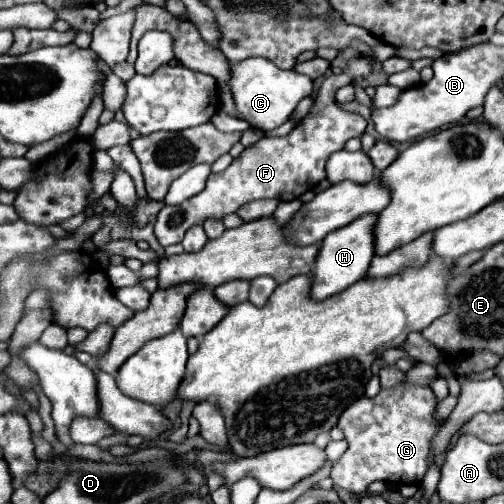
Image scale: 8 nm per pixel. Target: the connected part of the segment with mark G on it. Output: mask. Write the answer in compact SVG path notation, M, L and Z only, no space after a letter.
M412 384L382 388L374 398L362 396L350 404L338 420L338 428L346 436L348 450L332 466L330 478L334 480L334 486L352 494L362 494L368 484L376 480L398 486L420 484L430 466L432 440L442 426L442 422L434 416L436 404L438 400L428 386Z

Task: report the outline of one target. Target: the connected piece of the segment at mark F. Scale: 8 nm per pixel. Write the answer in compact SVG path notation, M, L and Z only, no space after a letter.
M380 42L370 50L370 54L360 54L360 56L348 60L348 66L344 72L340 72L338 76L332 74L324 80L324 84L318 92L318 98L314 102L314 108L302 120L302 124L298 128L294 128L288 136L284 136L284 138L264 136L254 146L246 148L224 172L210 174L206 180L206 188L200 194L188 198L186 202L178 204L178 206L164 206L158 212L158 220L154 226L158 242L162 246L178 244L178 242L182 242L182 238L190 226L202 224L208 218L222 220L224 216L236 212L246 202L260 200L260 198L294 200L294 198L302 196L306 190L312 190L320 180L326 178L324 166L326 166L326 160L330 158L330 154L342 150L350 138L358 138L366 130L366 120L360 114L346 112L336 104L336 100L334 100L336 90L358 78L370 76L374 62L384 62L392 56L394 56L394 48Z

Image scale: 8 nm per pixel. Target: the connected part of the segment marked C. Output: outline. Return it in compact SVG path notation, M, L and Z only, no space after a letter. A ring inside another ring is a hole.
M252 56L240 62L230 62L230 90L238 116L252 128L270 132L290 118L302 98L312 94L312 80L296 70L282 70L266 58Z

